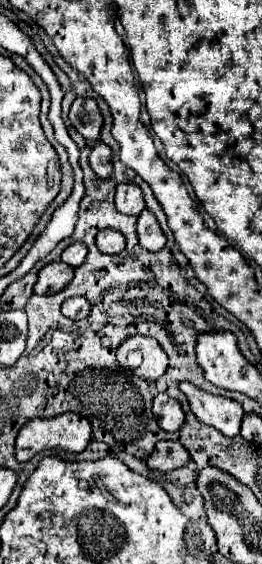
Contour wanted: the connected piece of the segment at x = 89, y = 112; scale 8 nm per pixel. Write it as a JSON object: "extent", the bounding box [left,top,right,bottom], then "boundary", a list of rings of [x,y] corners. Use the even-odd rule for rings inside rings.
{"extent":[70,96,102,140],"boundary":[[[78,96],[70,108],[70,122],[76,128],[76,132],[86,140],[100,140],[100,128],[102,128],[102,116],[98,110],[98,104],[92,98]]]}

